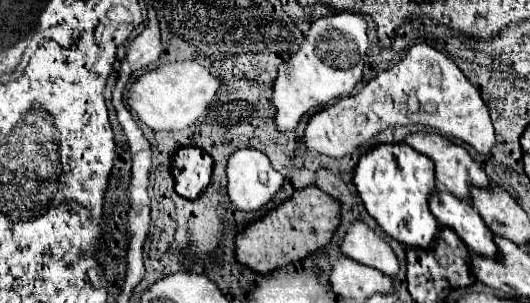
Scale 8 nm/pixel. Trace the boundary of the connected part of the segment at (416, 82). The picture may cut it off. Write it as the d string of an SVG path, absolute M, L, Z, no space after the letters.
M427 43L413 45L405 59L401 59L395 67L381 71L357 95L343 97L335 105L313 113L301 141L307 149L317 153L343 157L367 143L377 131L393 125L425 125L439 129L445 135L469 143L477 153L483 155L487 155L495 143L489 109L479 91L471 85L455 61Z

